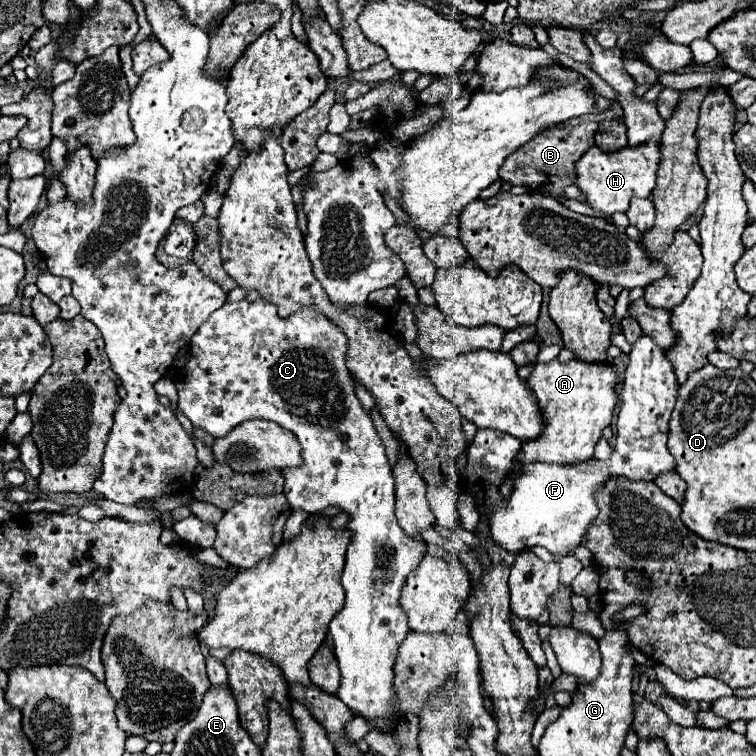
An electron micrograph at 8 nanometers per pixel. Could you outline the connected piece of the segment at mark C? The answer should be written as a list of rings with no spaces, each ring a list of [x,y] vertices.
[[[258,298],[256,302],[246,302],[246,300],[240,300],[240,302],[226,302],[222,308],[218,308],[216,312],[210,314],[208,322],[204,322],[204,326],[200,326],[200,330],[192,336],[192,342],[190,342],[190,360],[184,368],[184,378],[176,384],[178,386],[178,410],[190,418],[190,422],[194,424],[194,428],[202,428],[204,432],[208,432],[210,436],[214,438],[222,438],[224,434],[228,434],[234,426],[246,422],[246,420],[252,420],[252,418],[264,418],[264,420],[274,420],[278,422],[280,426],[284,426],[286,430],[292,430],[298,440],[300,440],[300,446],[302,446],[302,458],[304,458],[304,464],[300,468],[288,468],[288,470],[282,470],[284,478],[286,478],[286,484],[284,484],[284,494],[290,502],[290,506],[294,510],[304,510],[304,512],[318,512],[318,510],[324,510],[326,506],[336,506],[340,508],[342,512],[348,514],[348,524],[346,524],[346,530],[352,534],[350,536],[350,544],[346,548],[346,564],[344,564],[344,574],[342,574],[342,586],[346,590],[346,602],[344,602],[344,608],[334,616],[334,620],[330,622],[330,636],[334,640],[334,654],[338,658],[338,664],[340,664],[340,672],[342,672],[342,682],[340,682],[340,688],[336,692],[336,696],[340,696],[340,700],[346,702],[346,706],[350,710],[356,710],[360,712],[360,716],[364,718],[392,718],[392,710],[390,710],[390,704],[394,700],[394,690],[392,690],[392,678],[394,678],[394,658],[396,658],[396,646],[400,646],[400,642],[406,638],[406,634],[410,632],[408,630],[408,620],[404,618],[404,612],[400,610],[400,586],[404,584],[404,576],[408,576],[408,570],[414,570],[420,562],[420,558],[426,554],[424,550],[424,544],[418,544],[418,542],[412,542],[404,532],[402,528],[398,526],[398,520],[395,516],[395,483],[392,478],[392,468],[388,464],[388,458],[384,454],[384,444],[380,440],[380,436],[376,434],[374,426],[372,426],[372,418],[362,410],[356,394],[354,394],[354,382],[352,382],[352,376],[348,374],[346,370],[346,362],[344,362],[344,354],[346,354],[346,336],[336,330],[336,326],[332,326],[332,322],[328,322],[328,318],[324,318],[320,312],[316,310],[304,310],[304,312],[296,312],[288,318],[280,318],[276,314],[276,306]]]

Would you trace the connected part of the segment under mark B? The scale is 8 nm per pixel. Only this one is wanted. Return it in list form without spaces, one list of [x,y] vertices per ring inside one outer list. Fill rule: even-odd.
[[[582,122],[572,128],[549,130],[538,134],[504,160],[504,166],[500,168],[500,178],[510,184],[526,184],[530,186],[530,190],[540,190],[552,198],[562,198],[564,186],[574,184],[574,162],[596,144],[594,142],[596,132],[598,132],[596,122]],[[560,178],[572,178],[572,180],[560,180]]]

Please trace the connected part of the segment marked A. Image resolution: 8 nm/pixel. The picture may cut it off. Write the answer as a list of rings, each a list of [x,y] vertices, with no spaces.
[[[554,358],[544,366],[536,366],[536,370],[532,370],[530,378],[526,380],[526,386],[536,396],[536,402],[544,416],[544,428],[538,438],[526,440],[522,444],[522,450],[516,456],[516,464],[528,466],[546,462],[568,466],[590,460],[594,446],[602,436],[602,430],[612,422],[618,400],[616,384],[618,374],[612,364],[588,364],[580,360],[560,364]]]

